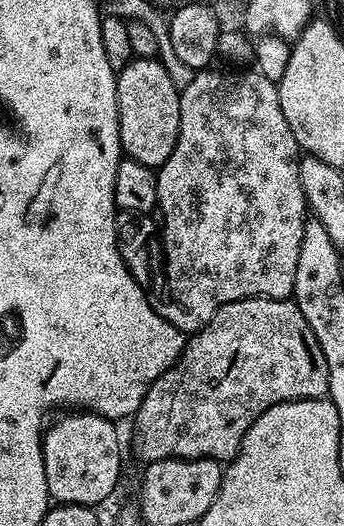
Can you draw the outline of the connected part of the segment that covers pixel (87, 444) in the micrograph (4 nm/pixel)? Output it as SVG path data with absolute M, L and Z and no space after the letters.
M72 411L44 431L44 466L49 498L62 505L100 507L120 481L117 422L91 411Z

